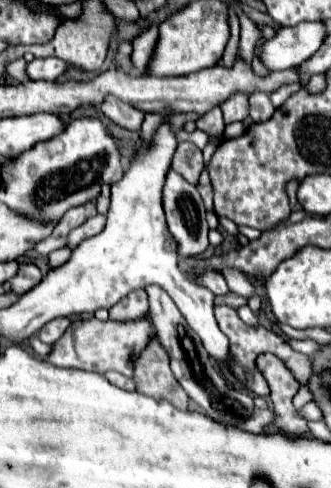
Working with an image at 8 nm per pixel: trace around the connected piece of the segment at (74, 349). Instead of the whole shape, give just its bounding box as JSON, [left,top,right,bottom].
[46,316,156,378]

